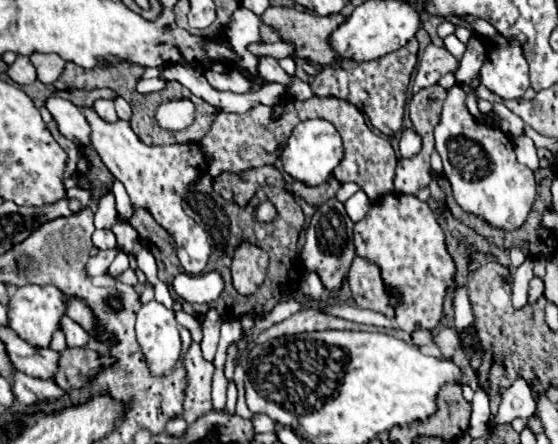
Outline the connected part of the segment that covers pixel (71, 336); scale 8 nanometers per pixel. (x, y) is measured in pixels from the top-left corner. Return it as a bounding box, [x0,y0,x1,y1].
[61,318,89,348]

